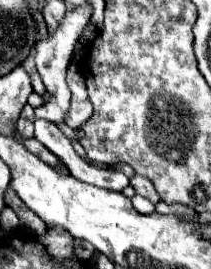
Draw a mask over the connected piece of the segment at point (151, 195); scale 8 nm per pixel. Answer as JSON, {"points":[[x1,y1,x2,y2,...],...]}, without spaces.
{"points":[[133,175,133,177,131,177,131,181,129,181,129,185,135,189,135,193,137,193,137,195,141,195,141,197,149,199,153,205,155,205,155,203,159,203,159,195,157,195,157,191,155,191,153,183,151,183,147,177,143,177,143,175]]}

